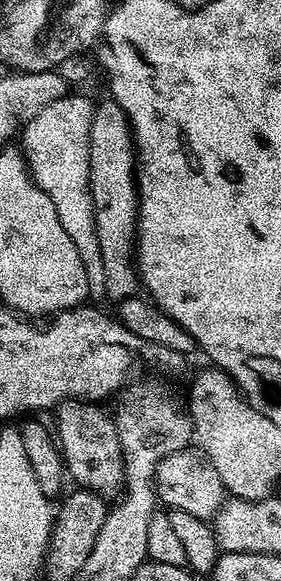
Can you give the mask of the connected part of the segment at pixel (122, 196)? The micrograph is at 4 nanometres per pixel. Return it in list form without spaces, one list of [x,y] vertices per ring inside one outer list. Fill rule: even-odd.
[[[111,98],[95,105],[90,128],[90,190],[95,210],[95,232],[102,254],[104,296],[112,304],[135,295],[138,276],[134,265],[135,232],[139,212],[139,191],[136,186],[135,144],[128,115]]]

